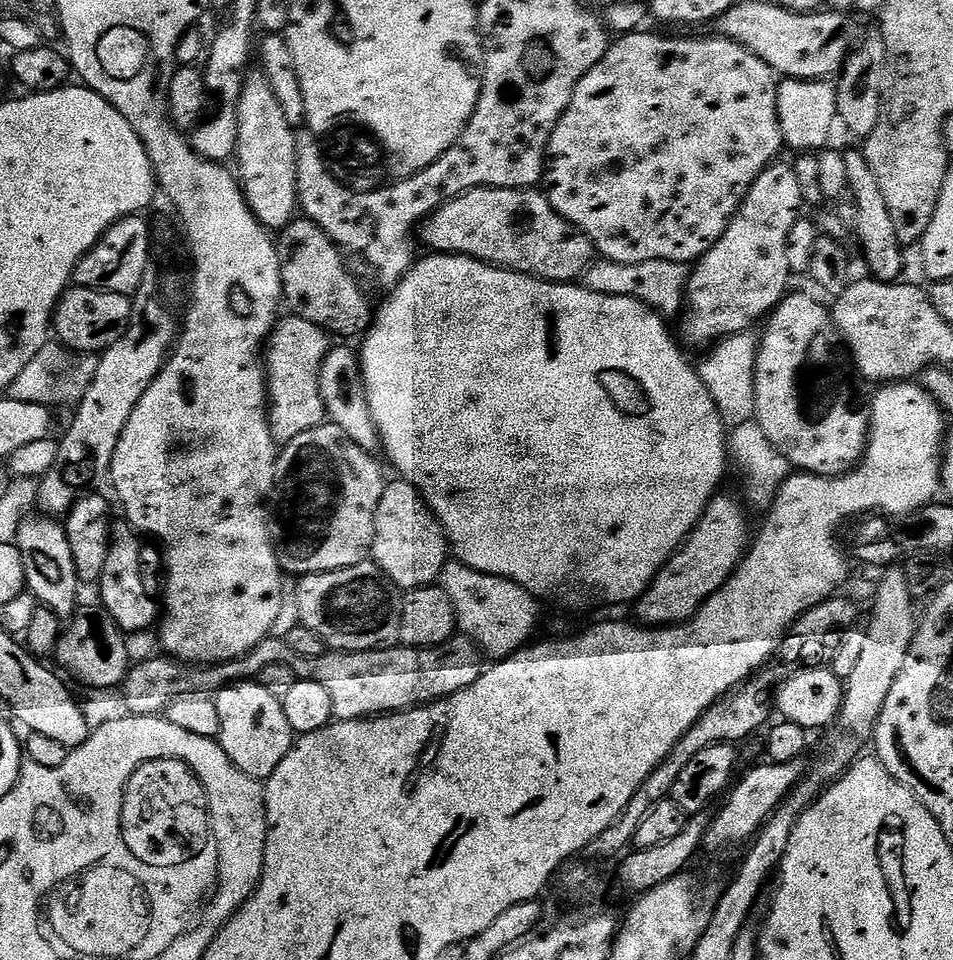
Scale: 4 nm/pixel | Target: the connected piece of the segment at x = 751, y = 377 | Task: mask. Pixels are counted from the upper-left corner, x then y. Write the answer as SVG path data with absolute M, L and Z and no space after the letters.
M755 331L740 332L721 340L707 349L708 357L699 361L698 371L710 398L720 411L720 417L729 429L750 422L756 415L756 350L758 336Z

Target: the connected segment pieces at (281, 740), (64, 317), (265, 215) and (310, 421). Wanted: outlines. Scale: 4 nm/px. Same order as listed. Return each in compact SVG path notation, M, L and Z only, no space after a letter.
M255 679L233 682L215 693L214 699L221 722L218 739L222 750L226 750L230 762L234 762L242 774L250 774L250 778L261 782L268 780L294 743L292 727L286 722L283 699L270 694L270 690Z
M72 286L60 295L56 313L52 315L52 328L55 339L65 349L76 354L99 354L122 338L131 317L132 301L129 297Z
M259 70L249 71L238 98L238 142L234 160L240 163L238 179L246 202L258 222L269 230L283 230L298 212L296 134L294 125L286 122L282 105L274 90L270 90L270 82L264 73Z
M285 315L277 319L262 352L268 386L268 425L278 446L288 444L298 434L325 423L326 413L320 389L320 371L330 347L329 333L306 318Z

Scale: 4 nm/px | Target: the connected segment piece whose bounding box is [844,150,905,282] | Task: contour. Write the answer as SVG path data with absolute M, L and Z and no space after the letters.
M850 150L844 152L846 158L846 178L850 199L856 203L856 222L854 236L860 239L860 248L864 251L864 260L873 277L885 282L896 282L904 272L905 249L900 243L898 234L894 234L894 220L890 218L890 210L886 207L886 198L882 198L882 189L878 187L878 178L874 170L870 170L870 162L866 162L863 151Z

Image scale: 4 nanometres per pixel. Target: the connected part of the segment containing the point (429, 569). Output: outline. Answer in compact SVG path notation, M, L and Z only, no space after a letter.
M403 478L385 483L382 502L374 518L374 542L370 553L374 563L401 590L435 585L450 559L450 545L444 528L428 509L420 491Z

